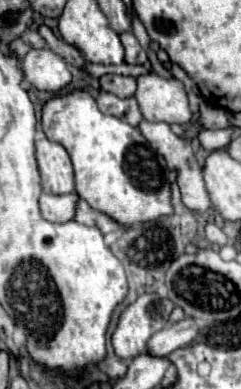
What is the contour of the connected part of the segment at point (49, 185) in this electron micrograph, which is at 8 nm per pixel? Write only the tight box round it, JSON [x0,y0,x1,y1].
[36,140,74,194]

